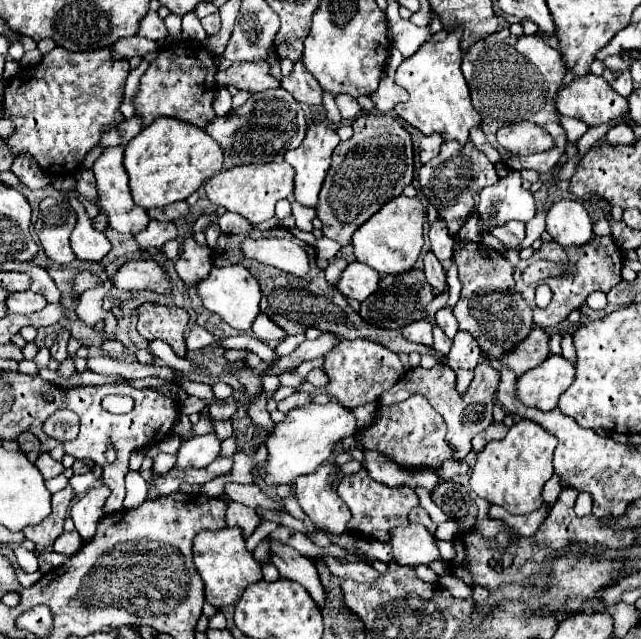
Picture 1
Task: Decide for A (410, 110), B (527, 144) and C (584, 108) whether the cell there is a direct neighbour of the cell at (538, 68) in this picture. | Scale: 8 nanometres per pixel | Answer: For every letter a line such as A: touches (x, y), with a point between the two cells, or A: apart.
A: touches (469, 91)
B: touches (520, 122)
C: touches (555, 102)

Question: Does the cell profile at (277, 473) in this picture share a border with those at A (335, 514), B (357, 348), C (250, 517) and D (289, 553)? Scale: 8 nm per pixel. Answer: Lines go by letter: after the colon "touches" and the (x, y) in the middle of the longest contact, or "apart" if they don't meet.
A: touches (310, 472)
B: touches (341, 403)
C: apart
D: apart

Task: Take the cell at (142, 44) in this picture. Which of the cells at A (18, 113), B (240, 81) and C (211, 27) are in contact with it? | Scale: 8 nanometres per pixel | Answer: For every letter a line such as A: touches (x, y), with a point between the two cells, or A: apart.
A: touches (117, 58)
B: apart
C: apart

